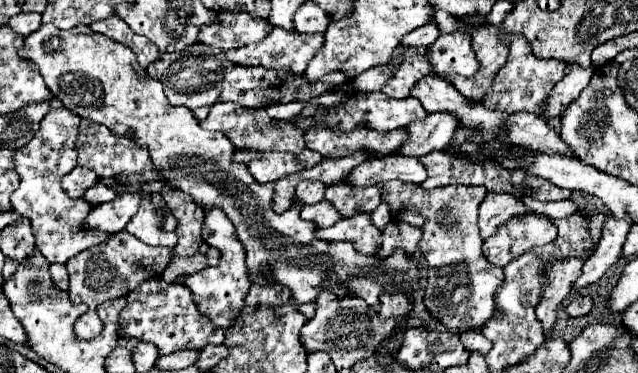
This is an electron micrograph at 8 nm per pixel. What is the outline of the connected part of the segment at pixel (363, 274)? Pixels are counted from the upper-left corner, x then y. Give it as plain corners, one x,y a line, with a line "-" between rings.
42,25
24,39
24,47
18,55
40,67
40,75
52,95
72,113
106,125
114,135
132,129
138,143
148,145
158,171
186,169
190,175
196,175
196,185
200,173
212,171
212,191
196,191
190,193
190,197
206,211
214,207
222,209
234,223
236,237
246,251
246,269
252,283
266,285
268,279
262,267
268,267
272,281
288,287
294,305
302,305
312,303
322,289
322,281
328,279
332,289
338,289
338,285
344,289
346,285
350,293
362,297
370,307
378,307
382,293
412,295
420,287
418,261
404,249
394,249
390,257
380,259
356,251
350,241
322,241
316,237
318,225
300,217
304,207
300,201
292,201
284,213
274,213
272,199
276,183
258,183
246,165
240,163
240,167
236,167
232,159
236,147
230,145
230,139
220,131
206,131
190,109
172,107
162,91
162,83
148,77
134,53
118,45
118,41
94,33
88,25
76,25
68,31

